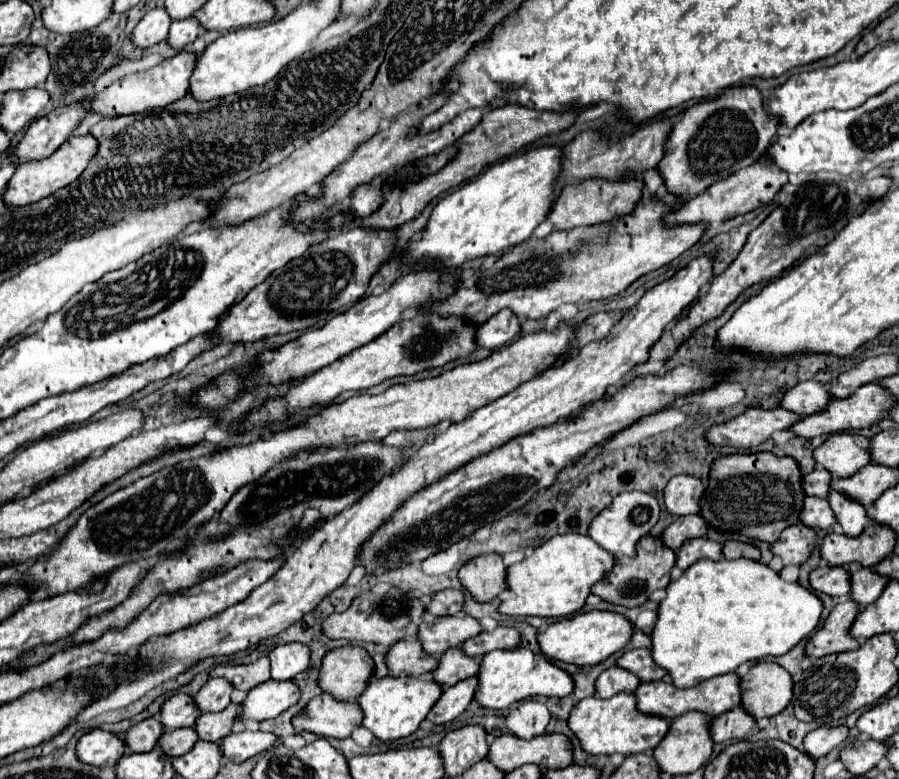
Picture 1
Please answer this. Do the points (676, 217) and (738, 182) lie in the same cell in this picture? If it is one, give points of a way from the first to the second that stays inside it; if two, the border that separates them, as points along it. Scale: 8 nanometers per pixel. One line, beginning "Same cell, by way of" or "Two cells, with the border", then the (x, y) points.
Same cell, by way of (695, 205), (711, 203), (716, 195)

